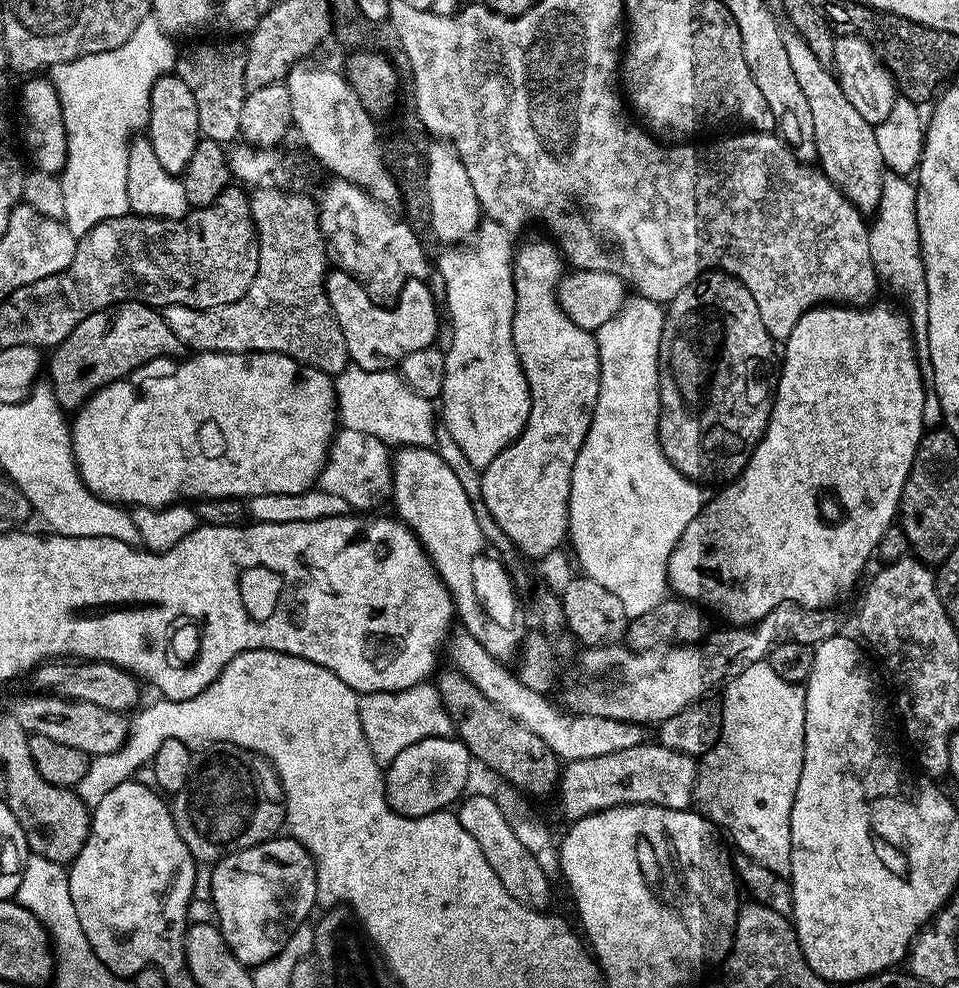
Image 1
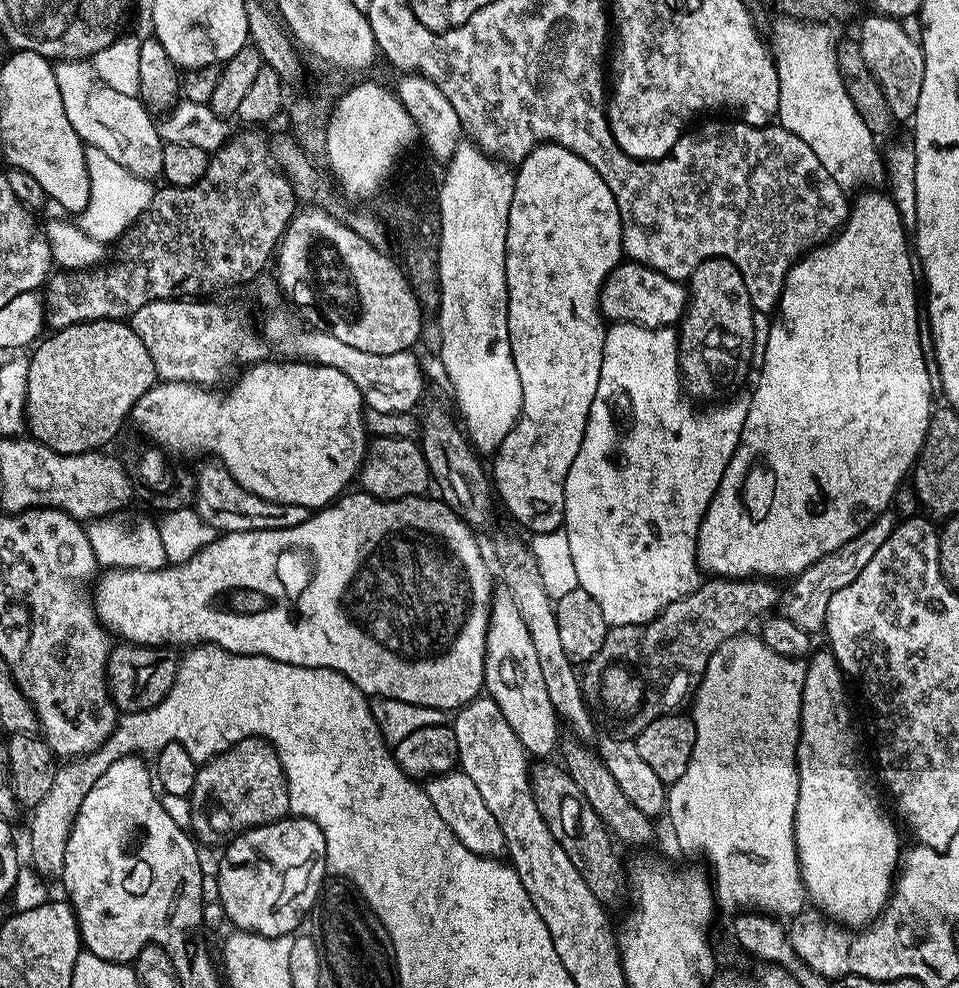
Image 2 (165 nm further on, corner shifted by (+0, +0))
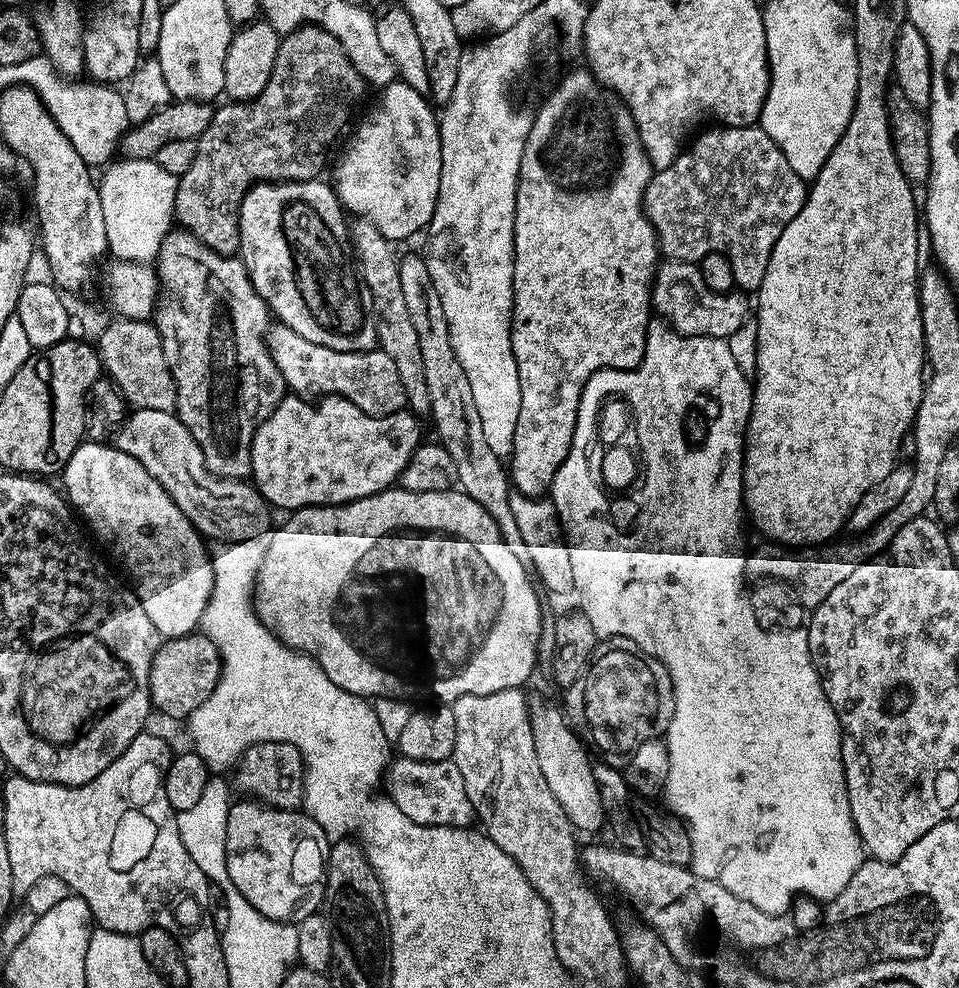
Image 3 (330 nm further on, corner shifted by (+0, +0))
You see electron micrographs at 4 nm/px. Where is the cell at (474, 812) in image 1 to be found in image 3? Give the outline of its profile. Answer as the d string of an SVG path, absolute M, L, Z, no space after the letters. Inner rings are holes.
M400 756L391 761L386 773L386 794L410 818L426 826L446 826L447 828L472 828L476 811L466 794L466 782L458 771L456 761L449 758L438 762L426 762Z

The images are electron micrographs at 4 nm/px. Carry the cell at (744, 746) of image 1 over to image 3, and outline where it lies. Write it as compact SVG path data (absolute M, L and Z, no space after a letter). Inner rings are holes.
M659 318L653 319L648 326L647 353L639 357L638 363L635 366L628 366L623 370L619 367L603 368L595 372L586 382L586 386L582 390L580 401L578 402L578 416L576 418L576 425L574 426L572 445L562 462L562 466L558 466L558 470L554 474L554 480L550 489L550 499L554 507L556 507L563 535L566 537L566 543L569 548L570 565L571 569L574 570L575 595L577 597L580 596L579 611L584 612L586 618L590 618L590 626L594 626L597 637L611 638L621 636L622 638L630 638L630 642L634 642L636 647L641 648L649 658L659 662L668 671L668 677L672 683L672 693L674 694L674 714L670 718L670 726L666 733L666 743L668 753L670 754L670 774L668 775L668 781L666 782L662 796L663 799L668 799L666 801L668 811L674 813L688 827L690 846L692 847L692 862L690 865L692 871L710 882L718 882L718 886L726 886L726 890L730 890L730 894L742 898L742 902L750 902L750 906L758 906L758 910L762 910L771 916L779 916L789 911L787 908L791 906L792 899L796 895L809 896L812 900L827 902L838 894L842 894L846 882L850 882L850 878L854 878L854 874L859 870L860 865L864 863L866 849L860 842L860 835L856 833L856 824L852 820L852 811L850 810L850 802L848 801L848 788L844 784L844 763L840 757L840 742L842 739L840 719L837 718L834 706L830 706L830 702L820 685L820 676L816 673L816 667L812 661L810 646L808 645L808 629L807 627L802 627L795 628L789 632L770 632L768 629L758 626L758 618L754 618L752 602L746 595L746 588L744 592L746 569L748 567L748 556L746 555L746 551L744 552L743 528L743 524L746 524L746 513L744 511L744 431L748 428L748 419L750 418L750 410L752 409L752 389L753 385L750 383L750 380L743 376L741 370L735 365L734 358L728 354L727 340L685 338L682 334L678 334L673 330L673 328L668 327L663 320ZM610 394L612 394L614 402L628 402L628 408L636 408L636 432L644 432L644 436L630 438L626 442L632 444L638 450L644 450L644 462L638 462L638 478L634 480L634 484L630 488L626 488L626 490L610 490L606 494L596 494L596 488L588 488L588 440L596 440L596 404L597 402L604 402L604 400L609 400L610 402Z

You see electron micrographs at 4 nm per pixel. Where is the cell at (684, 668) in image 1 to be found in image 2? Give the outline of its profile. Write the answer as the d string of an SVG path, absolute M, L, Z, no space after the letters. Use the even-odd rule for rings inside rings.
M891 511L884 512L867 527L862 534L851 539L844 547L838 551L819 559L818 562L810 565L806 571L801 572L799 576L793 579L790 592L786 592L779 605L779 613L794 622L796 626L801 626L810 634L819 633L825 624L826 609L829 606L830 598L843 586L850 585L862 574L867 563L877 554L882 543L886 542L896 525L895 515Z

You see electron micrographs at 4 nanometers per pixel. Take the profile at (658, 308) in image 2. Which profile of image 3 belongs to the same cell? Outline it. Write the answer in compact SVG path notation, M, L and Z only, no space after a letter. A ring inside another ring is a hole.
M661 259L652 278L651 311L685 338L727 340L750 318L750 300L740 290L716 292L702 278L695 263Z

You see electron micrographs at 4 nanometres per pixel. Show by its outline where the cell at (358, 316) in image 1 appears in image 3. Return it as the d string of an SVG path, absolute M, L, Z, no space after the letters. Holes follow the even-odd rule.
M317 178L253 184L240 207L238 256L244 261L254 290L267 304L269 313L294 330L294 334L302 334L306 342L330 346L330 350L370 352L377 347L376 321L366 307L366 296L350 247L350 227L344 221L346 212L336 197L335 187L322 181Z

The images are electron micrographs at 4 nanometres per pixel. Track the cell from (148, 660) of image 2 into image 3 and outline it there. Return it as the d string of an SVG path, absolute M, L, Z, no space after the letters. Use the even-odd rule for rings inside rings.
M202 634L179 636L176 640L165 639L156 649L150 666L150 698L158 713L165 712L172 720L187 721L220 681L220 648Z

